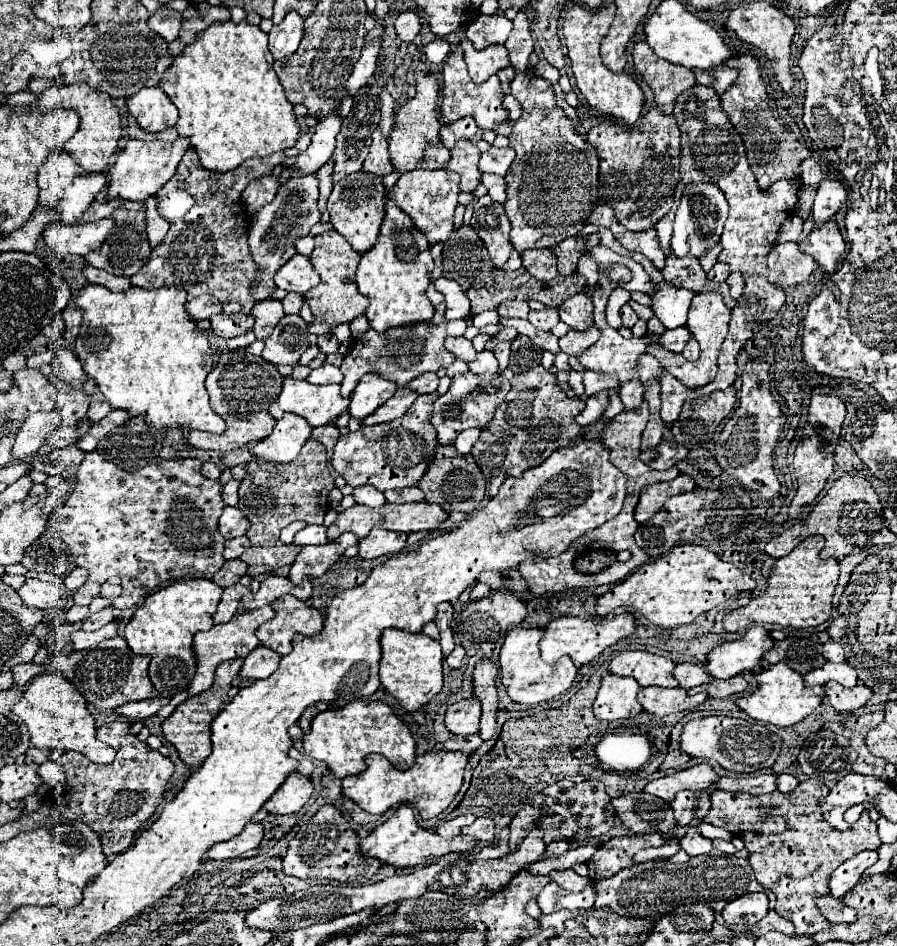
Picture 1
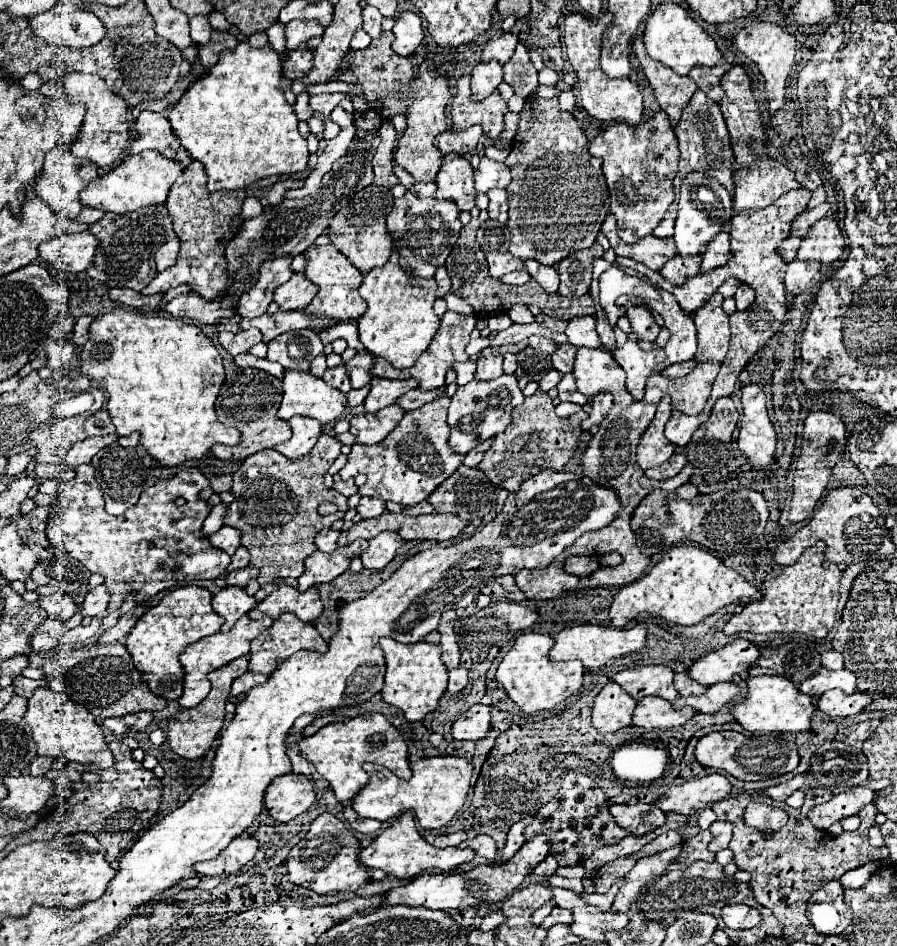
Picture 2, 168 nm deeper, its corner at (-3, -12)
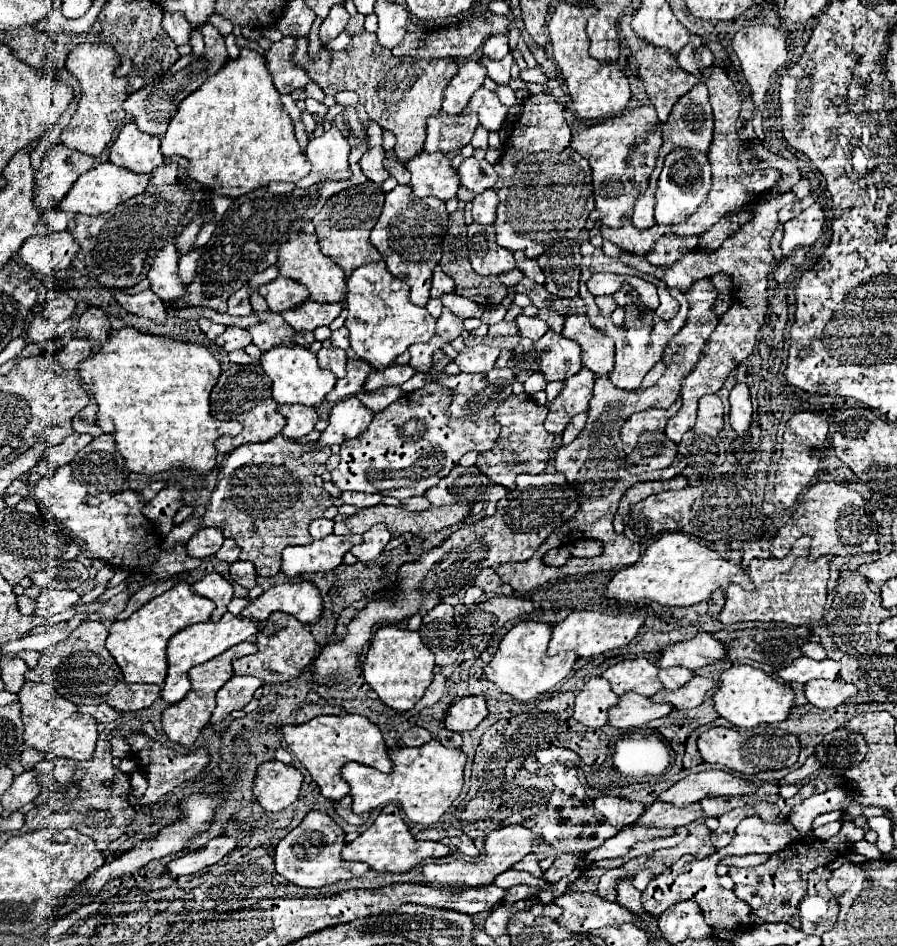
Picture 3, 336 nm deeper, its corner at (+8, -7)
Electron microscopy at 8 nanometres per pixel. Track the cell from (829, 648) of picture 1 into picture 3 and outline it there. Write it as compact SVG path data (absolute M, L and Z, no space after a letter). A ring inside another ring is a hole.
M804 643L802 653L806 657L812 657L812 659L826 659L826 651L824 651L824 647L820 643Z

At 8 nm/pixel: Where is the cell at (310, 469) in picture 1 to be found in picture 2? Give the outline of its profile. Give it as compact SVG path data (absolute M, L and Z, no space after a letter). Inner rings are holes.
M323 434L313 450L301 458L289 460L275 448L265 448L241 462L233 474L233 496L235 500L227 506L223 522L241 530L241 544L251 554L251 566L259 568L257 582L263 586L281 578L299 578L303 560L313 554L315 536L325 526L329 528L335 520L341 520L349 510L347 498L337 490L329 490L323 478L335 458L341 454L341 442L333 436ZM321 502L335 502L339 512L333 516L321 516L317 506Z

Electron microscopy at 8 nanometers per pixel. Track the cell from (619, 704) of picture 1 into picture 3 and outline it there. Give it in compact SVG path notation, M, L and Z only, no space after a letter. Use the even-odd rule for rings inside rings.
M592 677L576 695L574 719L588 727L604 727L608 723L608 709L618 703L618 695L610 689L604 677Z

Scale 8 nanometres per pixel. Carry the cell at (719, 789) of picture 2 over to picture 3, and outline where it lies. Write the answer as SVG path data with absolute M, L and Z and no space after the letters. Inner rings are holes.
M704 771L690 773L688 777L674 783L670 789L658 795L658 801L668 803L672 807L686 807L704 797L720 797L720 795L748 795L754 793L756 785L746 779L738 779L726 771Z

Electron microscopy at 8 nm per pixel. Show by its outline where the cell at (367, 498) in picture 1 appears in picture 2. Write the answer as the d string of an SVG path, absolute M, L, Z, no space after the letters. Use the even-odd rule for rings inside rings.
M363 496L357 504L357 512L359 512L361 518L375 518L375 516L385 512L385 500Z

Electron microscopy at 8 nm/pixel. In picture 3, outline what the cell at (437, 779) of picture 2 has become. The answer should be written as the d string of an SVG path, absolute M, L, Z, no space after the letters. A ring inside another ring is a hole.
M432 739L420 747L402 747L389 749L394 758L394 771L380 773L378 769L366 767L362 763L346 763L342 767L342 777L350 785L352 811L356 815L372 811L380 805L396 803L404 809L412 823L434 825L442 817L442 813L452 805L452 801L460 795L464 783L464 763L466 755L460 749L448 749L440 745L440 741Z

